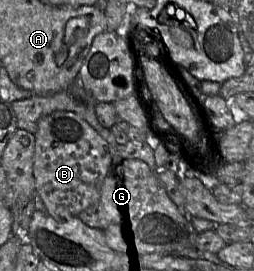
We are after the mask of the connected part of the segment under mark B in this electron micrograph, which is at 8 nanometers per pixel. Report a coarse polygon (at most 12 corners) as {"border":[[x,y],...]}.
{"border":[[60,111],[38,122],[33,176],[44,212],[67,220],[98,204],[106,152]]}

